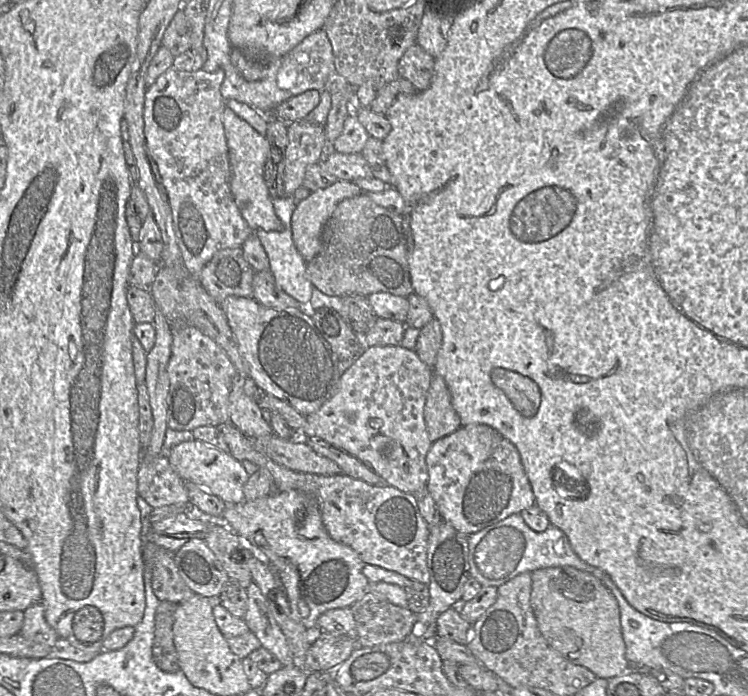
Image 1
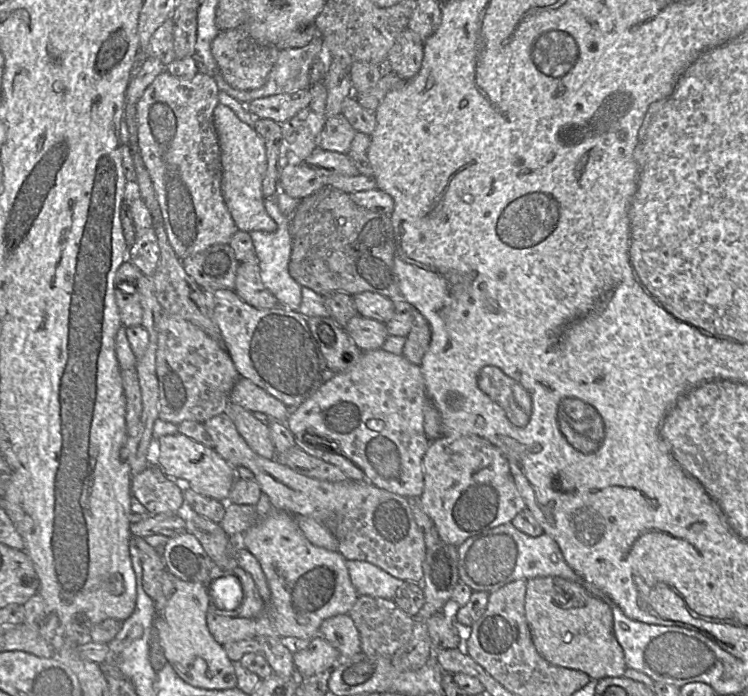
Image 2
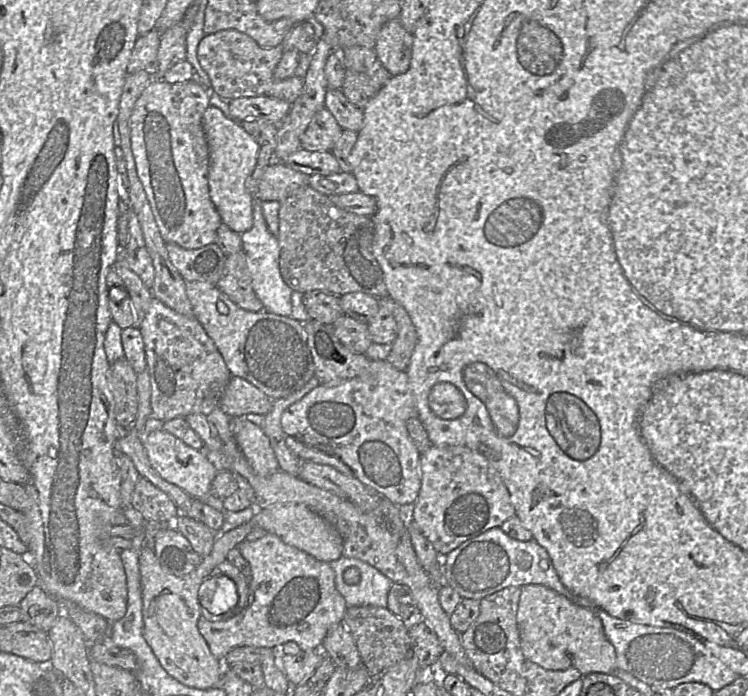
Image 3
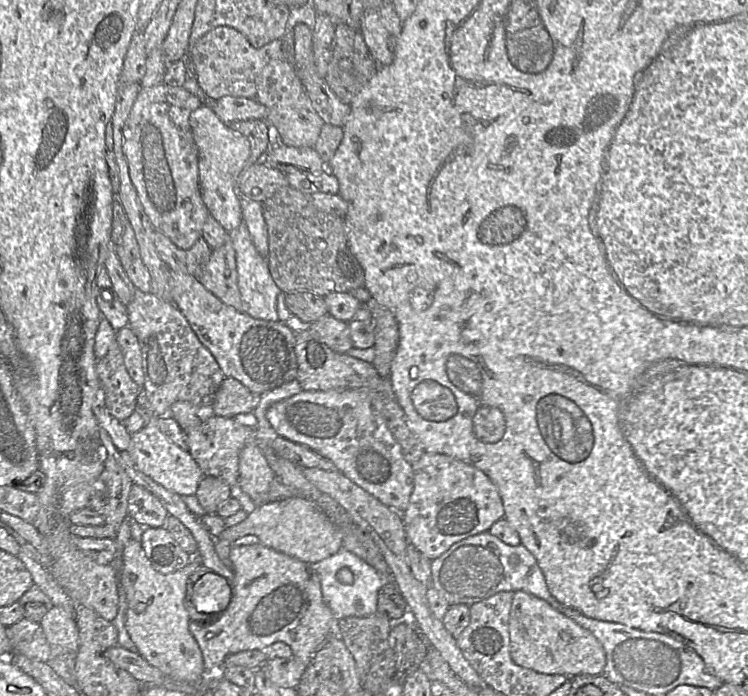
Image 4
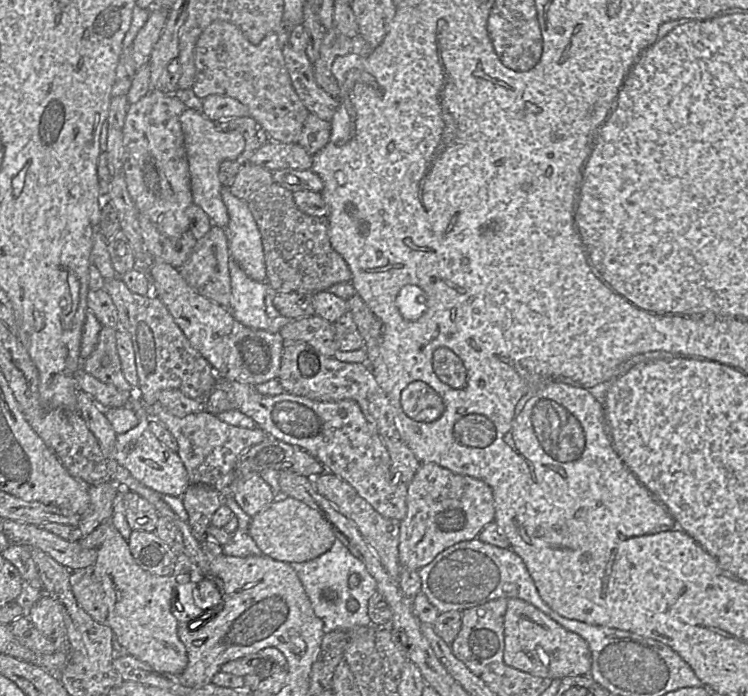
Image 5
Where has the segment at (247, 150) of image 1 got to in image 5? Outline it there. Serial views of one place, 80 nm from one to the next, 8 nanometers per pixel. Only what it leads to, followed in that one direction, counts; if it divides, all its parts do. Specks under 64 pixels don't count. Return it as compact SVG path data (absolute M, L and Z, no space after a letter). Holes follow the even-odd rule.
M186 109L180 116L180 122L189 163L193 203L206 212L213 225L224 229L229 222L229 215L221 195L224 184L219 178L219 167L225 160L237 159L245 148L245 139L238 132L219 130L217 123L207 118L201 111Z

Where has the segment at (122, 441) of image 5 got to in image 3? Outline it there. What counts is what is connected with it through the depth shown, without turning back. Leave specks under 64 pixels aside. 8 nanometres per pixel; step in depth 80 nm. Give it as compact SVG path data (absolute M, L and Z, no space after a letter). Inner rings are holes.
M164 430L151 432L142 438L142 443L150 464L164 480L181 488L192 498L210 495L210 486L218 471L200 450L188 446Z

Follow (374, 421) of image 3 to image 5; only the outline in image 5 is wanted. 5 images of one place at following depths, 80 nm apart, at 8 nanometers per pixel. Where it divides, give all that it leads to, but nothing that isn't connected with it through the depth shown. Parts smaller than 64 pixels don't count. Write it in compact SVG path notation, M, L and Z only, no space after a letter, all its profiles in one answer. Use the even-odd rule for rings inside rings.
M218 378L214 388L233 393L236 410L251 417L269 436L307 451L328 472L349 483L383 517L404 519L409 485L391 482L387 448L356 401L322 402L288 393L264 396L251 385L224 378Z

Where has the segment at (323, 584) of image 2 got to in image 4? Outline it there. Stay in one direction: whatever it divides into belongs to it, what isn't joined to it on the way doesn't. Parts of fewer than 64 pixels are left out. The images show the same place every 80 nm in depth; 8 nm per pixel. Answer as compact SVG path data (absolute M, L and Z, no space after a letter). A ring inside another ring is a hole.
M261 543L231 549L229 565L234 576L230 581L232 597L228 607L209 623L189 623L191 634L199 644L208 679L217 680L225 658L244 650L263 650L276 642L283 642L292 649L293 657L309 665L317 650L337 631L337 621L322 596L319 578L311 566L296 558L266 547Z

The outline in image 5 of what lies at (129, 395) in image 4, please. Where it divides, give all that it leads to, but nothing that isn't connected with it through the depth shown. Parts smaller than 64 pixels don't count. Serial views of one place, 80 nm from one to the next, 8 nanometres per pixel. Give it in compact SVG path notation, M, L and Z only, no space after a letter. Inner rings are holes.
M102 327L92 353L82 361L82 370L103 383L115 386L119 391L135 394L135 389L125 379L116 348L117 328Z

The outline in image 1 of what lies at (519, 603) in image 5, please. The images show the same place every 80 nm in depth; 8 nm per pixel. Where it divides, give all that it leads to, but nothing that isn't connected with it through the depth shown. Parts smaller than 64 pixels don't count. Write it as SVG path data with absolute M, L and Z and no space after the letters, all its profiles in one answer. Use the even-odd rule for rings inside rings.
M573 567L542 568L532 572L531 576L531 607L541 634L553 649L572 663L586 667L597 678L611 679L629 671L618 602L599 578Z

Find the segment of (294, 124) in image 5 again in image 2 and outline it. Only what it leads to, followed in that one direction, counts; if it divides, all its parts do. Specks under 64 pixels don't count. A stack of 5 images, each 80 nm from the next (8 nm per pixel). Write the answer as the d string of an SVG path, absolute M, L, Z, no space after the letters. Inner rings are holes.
M245 29L221 31L211 43L211 53L218 65L225 82L238 90L255 90L261 88L282 49L254 40ZM343 115L327 118L318 137L318 149L348 154L357 132Z

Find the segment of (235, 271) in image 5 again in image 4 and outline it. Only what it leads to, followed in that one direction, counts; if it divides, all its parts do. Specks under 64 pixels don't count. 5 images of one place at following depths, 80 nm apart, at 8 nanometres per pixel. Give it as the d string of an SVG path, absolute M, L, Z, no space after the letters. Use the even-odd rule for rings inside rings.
M245 224L230 232L230 240L235 249L237 283L243 303L243 312L249 316L267 321L277 321L278 296L283 293L274 282L268 266L268 259L255 248Z

